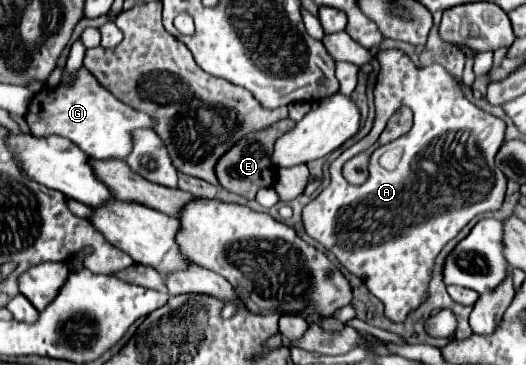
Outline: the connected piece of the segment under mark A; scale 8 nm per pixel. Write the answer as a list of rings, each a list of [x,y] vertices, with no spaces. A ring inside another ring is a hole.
[[[397,48],[379,50],[377,62],[379,62],[379,80],[373,90],[375,94],[373,128],[365,138],[355,142],[335,162],[331,162],[329,168],[331,184],[303,208],[303,224],[305,224],[305,232],[313,240],[325,246],[331,254],[335,254],[335,258],[351,274],[361,278],[363,284],[371,290],[371,294],[385,304],[387,318],[403,322],[411,310],[415,310],[419,304],[425,302],[433,260],[439,254],[439,250],[451,238],[455,238],[457,232],[471,218],[501,208],[505,198],[507,178],[495,166],[493,158],[501,148],[505,136],[505,122],[471,104],[461,94],[459,86],[453,82],[449,72],[439,64],[419,68],[411,62],[411,58],[405,52]],[[401,106],[413,110],[415,114],[413,128],[401,138],[397,138],[395,142],[379,146],[371,154],[369,180],[365,184],[361,186],[349,184],[341,174],[343,162],[347,162],[361,150],[373,146],[377,142],[377,132],[385,128],[387,118],[391,118],[391,114]]]

